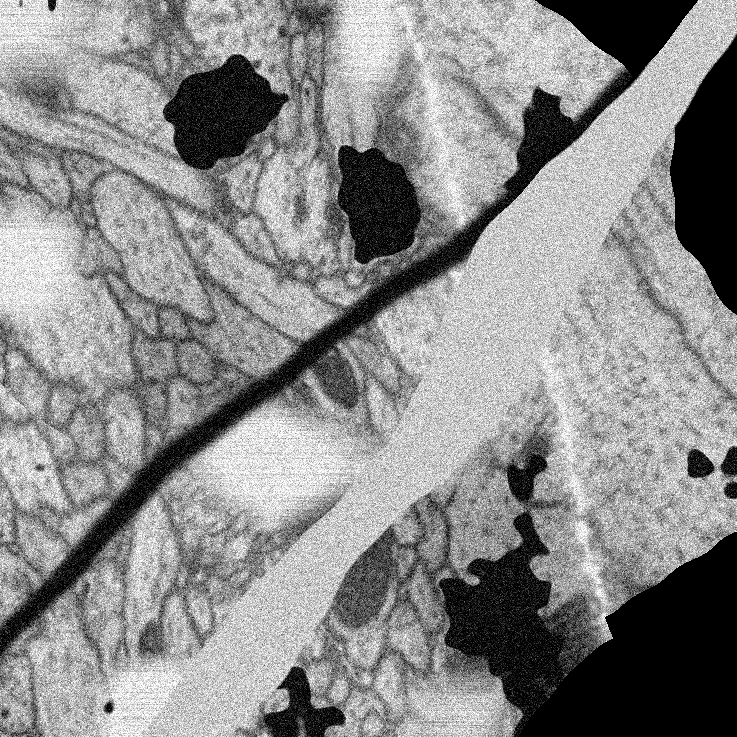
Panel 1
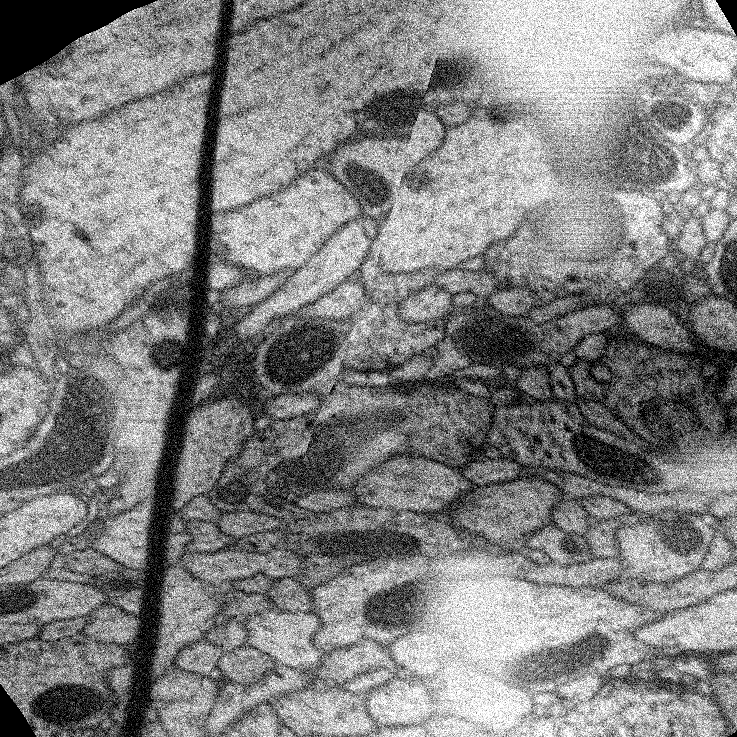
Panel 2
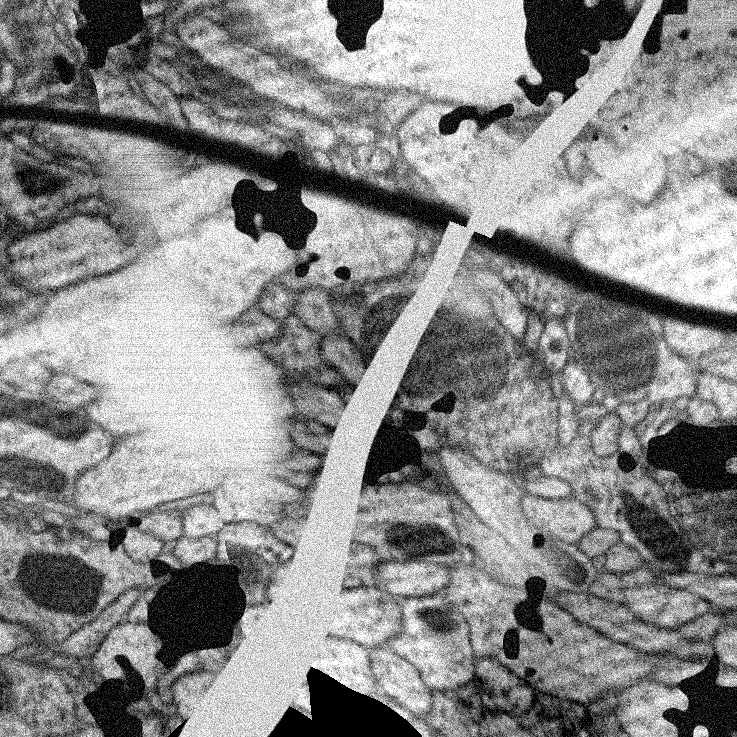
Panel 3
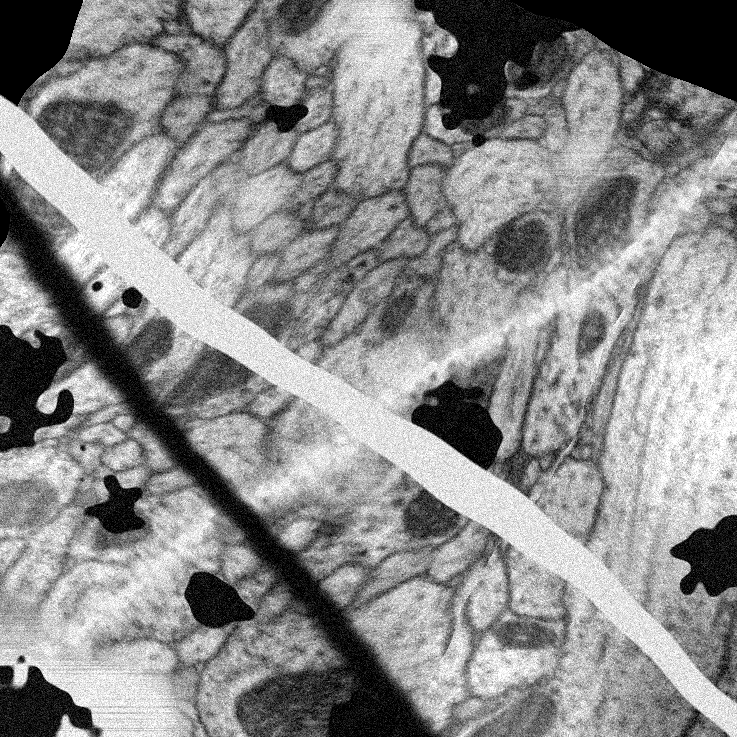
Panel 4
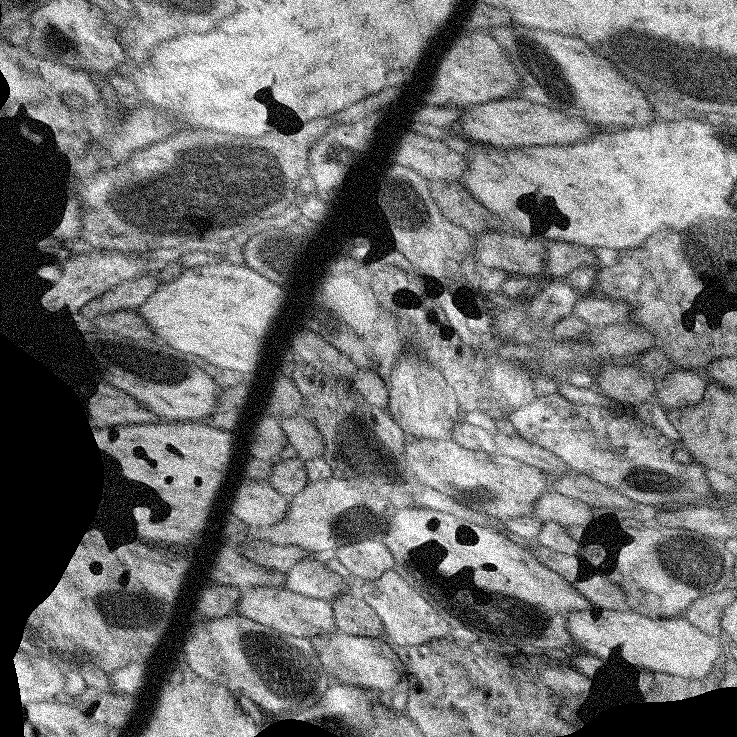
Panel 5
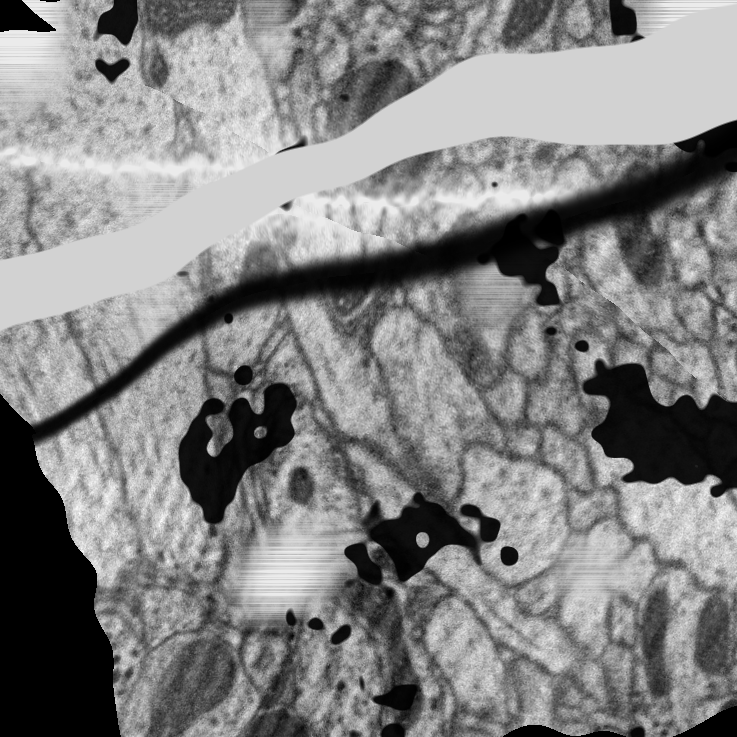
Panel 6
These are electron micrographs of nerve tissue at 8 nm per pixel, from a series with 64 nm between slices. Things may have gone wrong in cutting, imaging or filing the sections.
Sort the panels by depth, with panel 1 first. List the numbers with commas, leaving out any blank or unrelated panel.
1, 3, 6, 2, 4, 5

